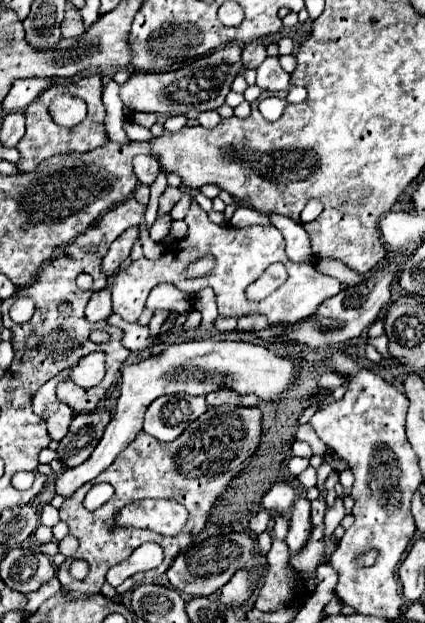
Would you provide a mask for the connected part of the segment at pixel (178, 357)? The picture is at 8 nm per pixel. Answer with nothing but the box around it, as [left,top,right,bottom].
[55,341,295,499]

